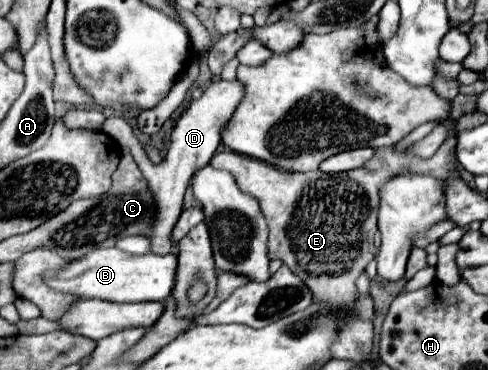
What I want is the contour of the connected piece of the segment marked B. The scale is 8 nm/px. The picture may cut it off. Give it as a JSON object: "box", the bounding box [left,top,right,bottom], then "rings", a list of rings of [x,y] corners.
{"box":[46,248,178,302],"rings":[[[106,248],[106,250],[94,250],[90,252],[90,256],[70,262],[62,272],[48,272],[46,284],[54,290],[62,290],[80,298],[100,298],[112,302],[166,300],[174,288],[176,268],[178,268],[178,258],[174,254],[132,256],[118,248]]]}

